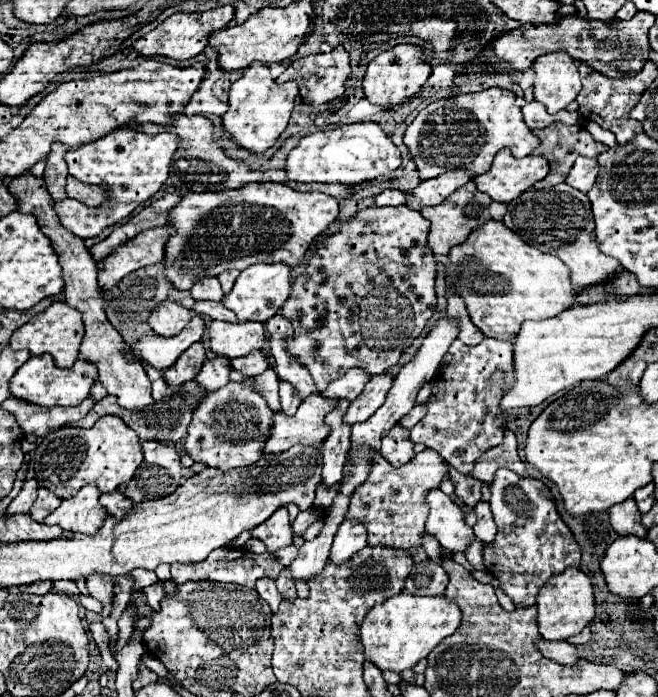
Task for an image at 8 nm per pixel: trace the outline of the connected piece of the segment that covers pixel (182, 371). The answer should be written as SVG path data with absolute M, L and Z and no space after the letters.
M199 340L191 348L187 348L187 352L183 352L183 356L179 356L179 360L177 360L177 364L173 368L167 368L165 382L169 386L179 386L179 384L183 384L187 380L193 380L199 374L205 358L207 358L205 356L205 346Z

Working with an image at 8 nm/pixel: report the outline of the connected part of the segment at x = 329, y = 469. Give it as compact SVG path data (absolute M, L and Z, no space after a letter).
M337 400L335 410L331 410L325 416L325 424L331 428L331 432L321 444L321 456L323 456L321 478L327 486L333 486L341 480L343 464L351 448L351 426L343 424L343 414L347 412L347 408L349 408L347 400Z

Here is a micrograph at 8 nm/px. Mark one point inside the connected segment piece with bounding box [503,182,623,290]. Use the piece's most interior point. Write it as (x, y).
(558, 221)

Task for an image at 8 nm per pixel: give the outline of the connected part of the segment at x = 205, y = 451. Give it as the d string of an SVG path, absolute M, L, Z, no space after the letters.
M249 380L241 384L229 382L227 386L211 392L193 412L185 438L185 450L195 462L221 470L255 464L263 456L263 442L269 434L271 414L271 408L265 404L261 394L255 392Z

